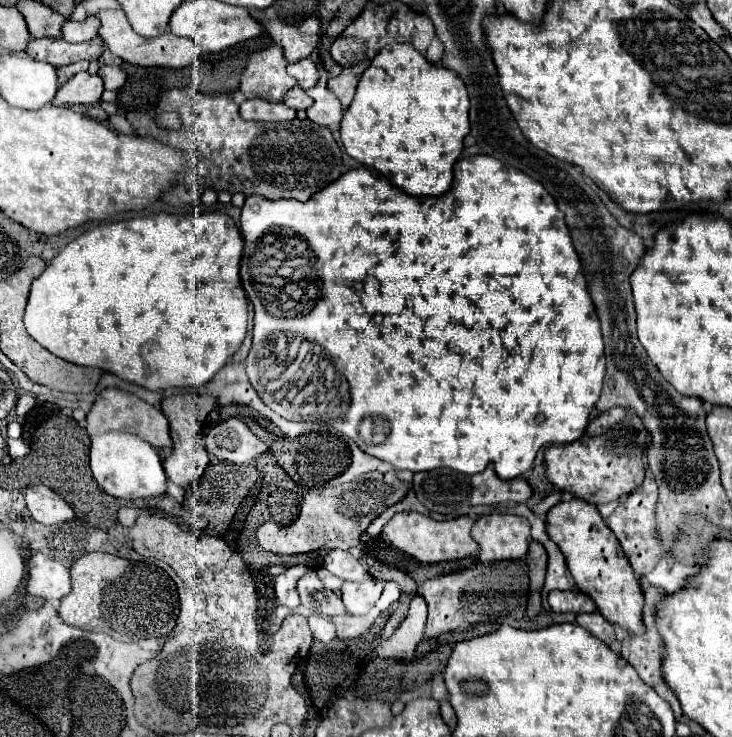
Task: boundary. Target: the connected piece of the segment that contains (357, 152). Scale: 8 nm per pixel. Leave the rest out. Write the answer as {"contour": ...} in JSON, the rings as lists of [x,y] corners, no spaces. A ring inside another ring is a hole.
{"contour":[[[412,45],[384,47],[360,77],[354,101],[344,111],[340,137],[346,153],[358,163],[378,171],[414,197],[438,197],[452,187],[452,167],[462,155],[462,139],[470,131],[468,89],[458,73],[428,63]]]}

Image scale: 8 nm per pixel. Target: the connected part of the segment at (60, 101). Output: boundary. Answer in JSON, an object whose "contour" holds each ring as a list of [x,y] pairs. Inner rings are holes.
{"contour":[[[78,73],[74,75],[62,89],[58,89],[56,97],[54,97],[54,105],[74,105],[74,103],[82,103],[82,105],[96,105],[100,103],[104,91],[104,83],[98,75],[90,75],[90,73]]]}

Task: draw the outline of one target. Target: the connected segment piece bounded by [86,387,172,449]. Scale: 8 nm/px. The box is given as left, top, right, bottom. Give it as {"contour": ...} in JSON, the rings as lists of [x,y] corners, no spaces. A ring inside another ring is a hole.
{"contour":[[[116,387],[104,389],[96,397],[90,413],[86,415],[86,431],[90,435],[106,433],[106,431],[128,431],[128,433],[142,437],[144,441],[148,441],[156,449],[170,449],[172,447],[172,439],[168,433],[168,419],[164,417],[164,413],[160,409],[148,405],[140,397],[126,393],[122,389],[116,389]]]}

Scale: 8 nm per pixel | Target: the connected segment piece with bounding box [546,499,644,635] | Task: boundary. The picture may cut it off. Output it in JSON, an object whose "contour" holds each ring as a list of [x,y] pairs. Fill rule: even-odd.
{"contour":[[[582,499],[562,501],[550,509],[546,529],[550,539],[554,539],[564,553],[576,587],[594,599],[600,613],[610,623],[620,625],[634,635],[644,633],[644,625],[640,621],[644,605],[640,581],[634,577],[626,555],[620,551],[620,543],[616,543],[616,537],[608,531],[608,525],[600,517],[596,505]]]}

